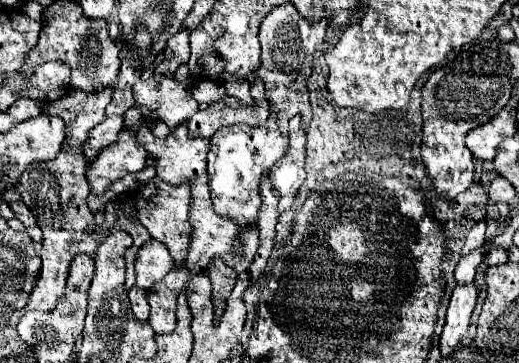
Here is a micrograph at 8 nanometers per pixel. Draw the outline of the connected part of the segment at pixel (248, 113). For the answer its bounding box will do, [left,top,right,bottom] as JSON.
[189,79,269,137]

